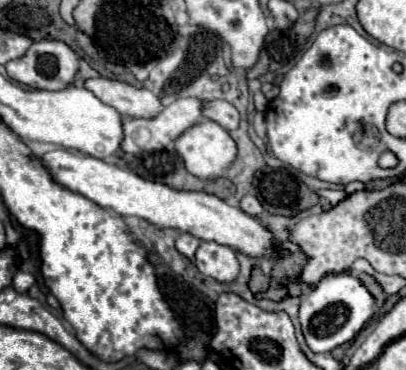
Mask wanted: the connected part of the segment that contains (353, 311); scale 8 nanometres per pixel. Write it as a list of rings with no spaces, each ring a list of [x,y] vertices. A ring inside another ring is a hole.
[[[337,273],[325,277],[309,295],[301,297],[299,307],[299,323],[305,341],[309,349],[315,353],[325,353],[343,343],[353,341],[373,315],[375,315],[375,297],[353,273]]]

